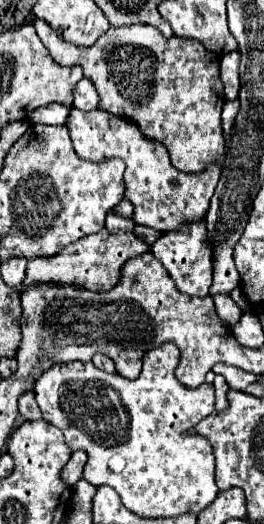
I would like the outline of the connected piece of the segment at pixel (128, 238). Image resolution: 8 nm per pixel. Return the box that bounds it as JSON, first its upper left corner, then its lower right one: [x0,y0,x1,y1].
[18,231,150,293]

